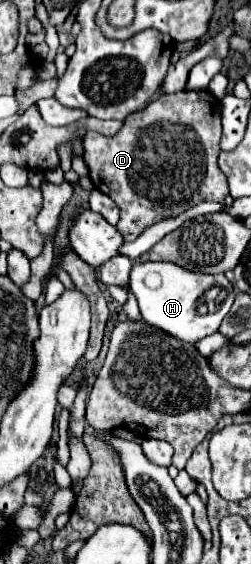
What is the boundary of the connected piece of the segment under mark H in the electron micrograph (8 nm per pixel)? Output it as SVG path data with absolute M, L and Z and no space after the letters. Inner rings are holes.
M134 263L130 273L130 289L136 295L142 319L148 325L158 327L170 333L172 337L188 343L194 343L210 333L216 333L220 321L224 319L224 315L230 311L234 303L234 287L230 281L226 281L224 275L192 273L174 263ZM214 287L220 289L218 293L214 293L214 299L212 299L214 309L208 307L206 313L202 313L198 307L198 301L204 301L206 305L208 301L204 295Z

